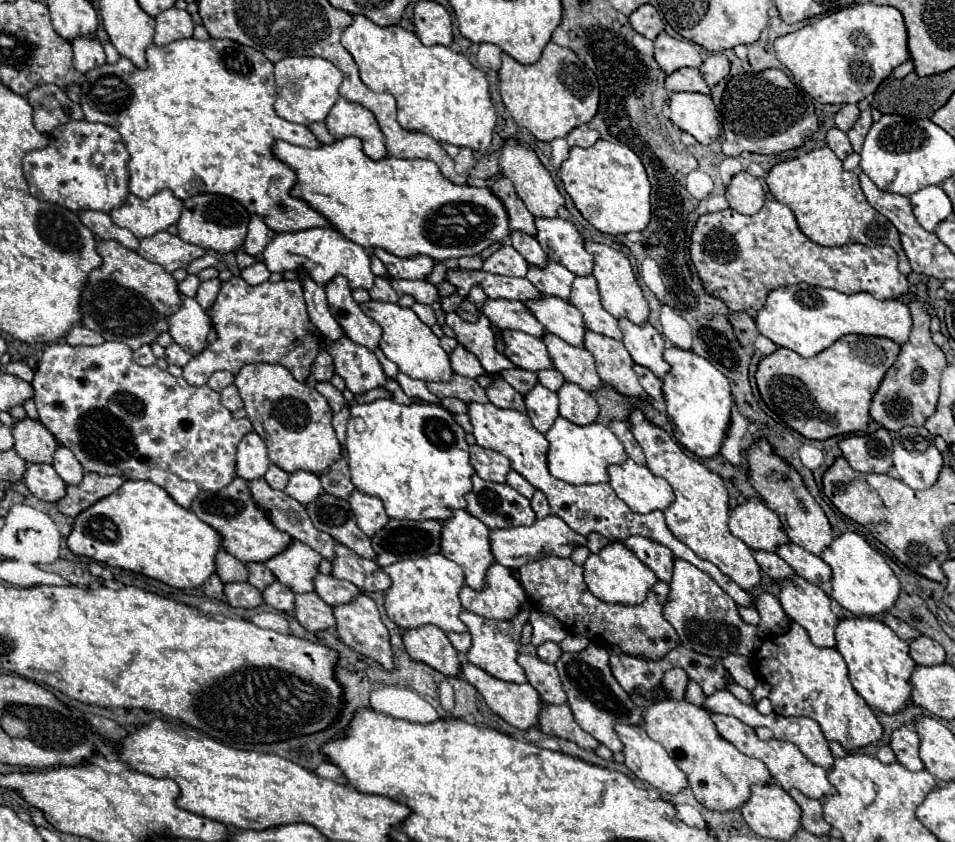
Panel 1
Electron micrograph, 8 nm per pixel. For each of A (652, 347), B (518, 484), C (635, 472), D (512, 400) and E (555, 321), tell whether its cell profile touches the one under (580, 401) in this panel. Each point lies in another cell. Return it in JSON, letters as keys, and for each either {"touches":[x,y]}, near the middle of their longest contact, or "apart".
{"A":"apart","B":"apart","C":"apart","D":"apart","E":"apart"}

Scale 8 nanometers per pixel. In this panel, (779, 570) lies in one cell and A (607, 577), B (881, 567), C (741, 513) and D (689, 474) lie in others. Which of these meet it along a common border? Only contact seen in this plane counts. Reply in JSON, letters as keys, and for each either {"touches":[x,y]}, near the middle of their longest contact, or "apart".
{"A":"apart","B":"apart","C":{"touches":[764,550]},"D":{"touches":[757,561]}}

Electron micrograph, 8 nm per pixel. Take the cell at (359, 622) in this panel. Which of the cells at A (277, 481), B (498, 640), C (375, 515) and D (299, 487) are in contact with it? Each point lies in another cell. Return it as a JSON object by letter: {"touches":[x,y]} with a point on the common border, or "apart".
{"A":"apart","B":"apart","C":"apart","D":"apart"}

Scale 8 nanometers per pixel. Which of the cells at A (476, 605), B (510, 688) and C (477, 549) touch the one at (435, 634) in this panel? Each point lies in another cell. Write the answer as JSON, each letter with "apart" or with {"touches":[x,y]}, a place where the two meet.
{"A":"apart","B":{"touches":[461,668]},"C":"apart"}

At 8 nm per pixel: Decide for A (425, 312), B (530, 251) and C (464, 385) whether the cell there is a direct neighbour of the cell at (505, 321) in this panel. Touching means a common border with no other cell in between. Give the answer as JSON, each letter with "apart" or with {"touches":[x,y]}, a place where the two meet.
{"A":"apart","B":"apart","C":"apart"}

